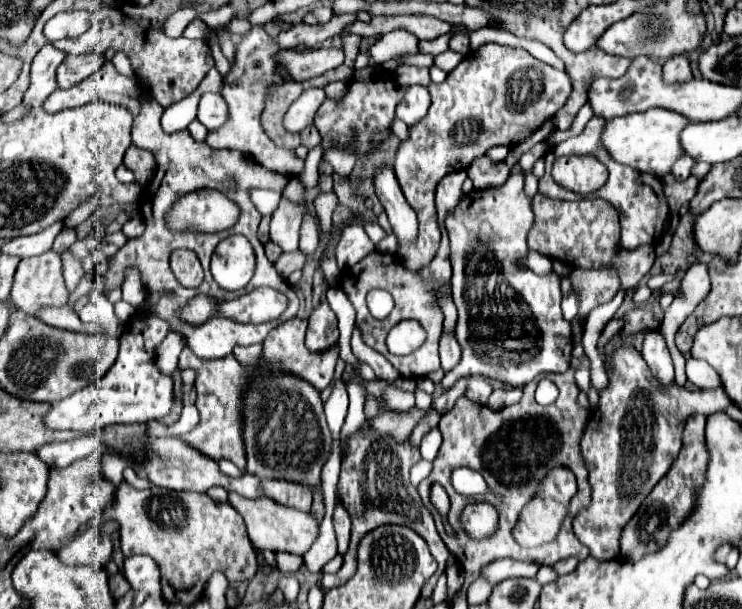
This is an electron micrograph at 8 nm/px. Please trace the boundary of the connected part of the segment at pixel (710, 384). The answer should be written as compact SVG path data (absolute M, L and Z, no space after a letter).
M694 358L686 360L686 374L688 380L700 390L714 390L722 386L718 372L702 360L694 360Z

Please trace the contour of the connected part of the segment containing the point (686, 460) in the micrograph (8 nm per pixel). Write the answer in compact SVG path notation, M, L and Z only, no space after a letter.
M694 414L686 418L684 434L682 434L682 448L680 448L678 458L674 460L668 474L654 486L650 496L642 502L642 506L638 508L638 512L634 514L634 518L626 524L626 530L622 532L622 538L620 538L622 558L638 560L642 558L642 554L658 550L666 542L666 536L674 528L678 528L682 518L690 514L690 508L694 504L696 486L704 480L704 472L708 464L706 444L704 444L704 424L706 424L706 416L702 414Z

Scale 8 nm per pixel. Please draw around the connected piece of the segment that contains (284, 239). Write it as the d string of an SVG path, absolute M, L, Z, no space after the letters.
M282 198L280 206L272 214L270 222L270 240L278 244L284 252L292 252L298 248L298 232L302 222L302 208L290 204Z

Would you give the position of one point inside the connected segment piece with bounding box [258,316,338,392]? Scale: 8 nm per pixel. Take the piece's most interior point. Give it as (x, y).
(285, 349)

